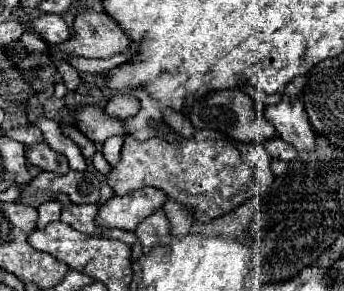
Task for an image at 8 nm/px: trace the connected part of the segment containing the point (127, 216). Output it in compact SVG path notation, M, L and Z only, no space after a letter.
M143 187L129 195L115 195L109 201L99 205L99 213L95 217L97 225L107 229L125 229L135 231L135 225L143 221L143 217L149 217L155 213L155 209L161 209L167 201L167 195L155 187Z

